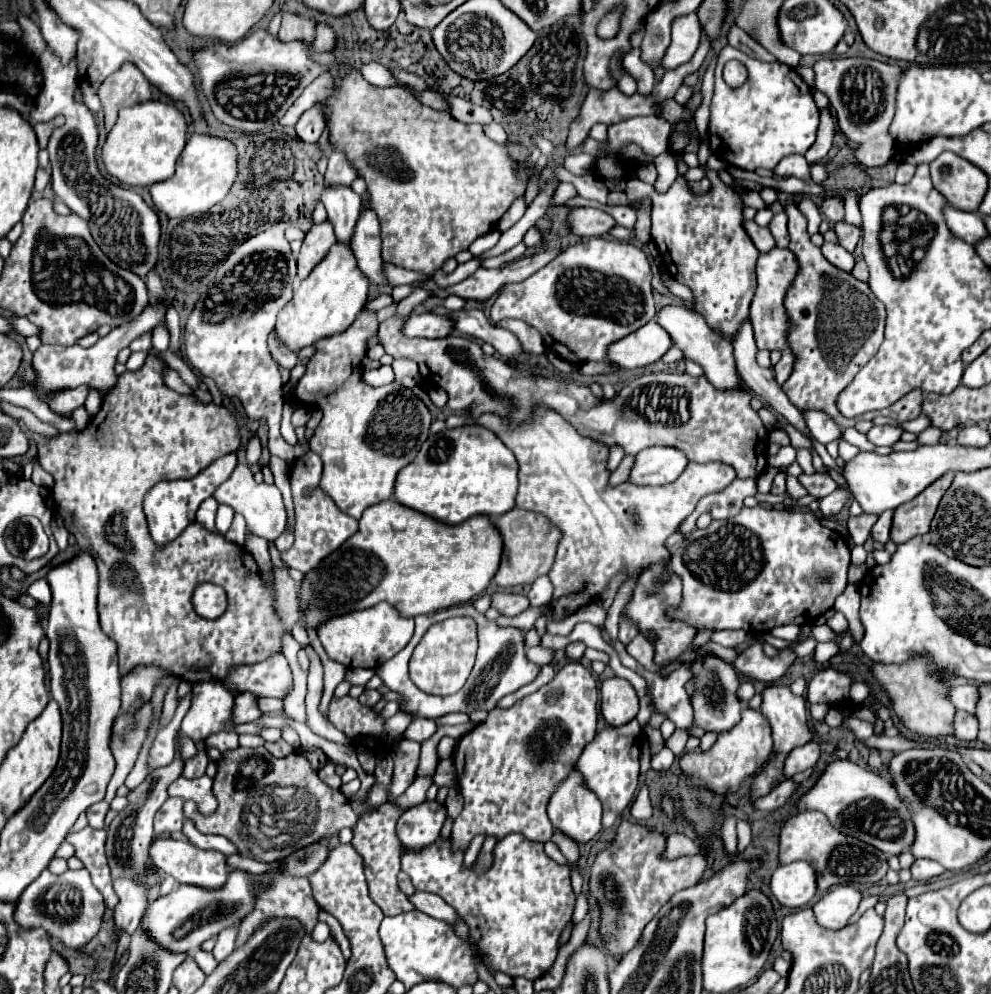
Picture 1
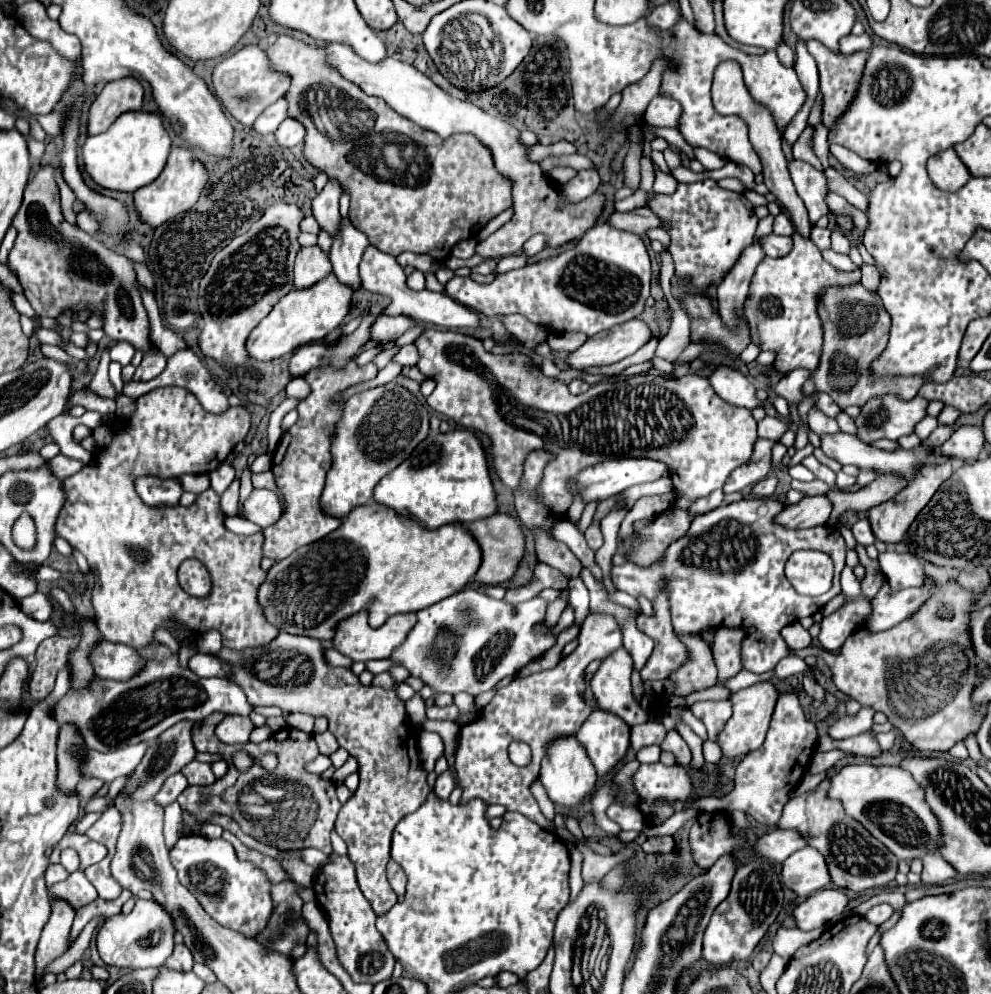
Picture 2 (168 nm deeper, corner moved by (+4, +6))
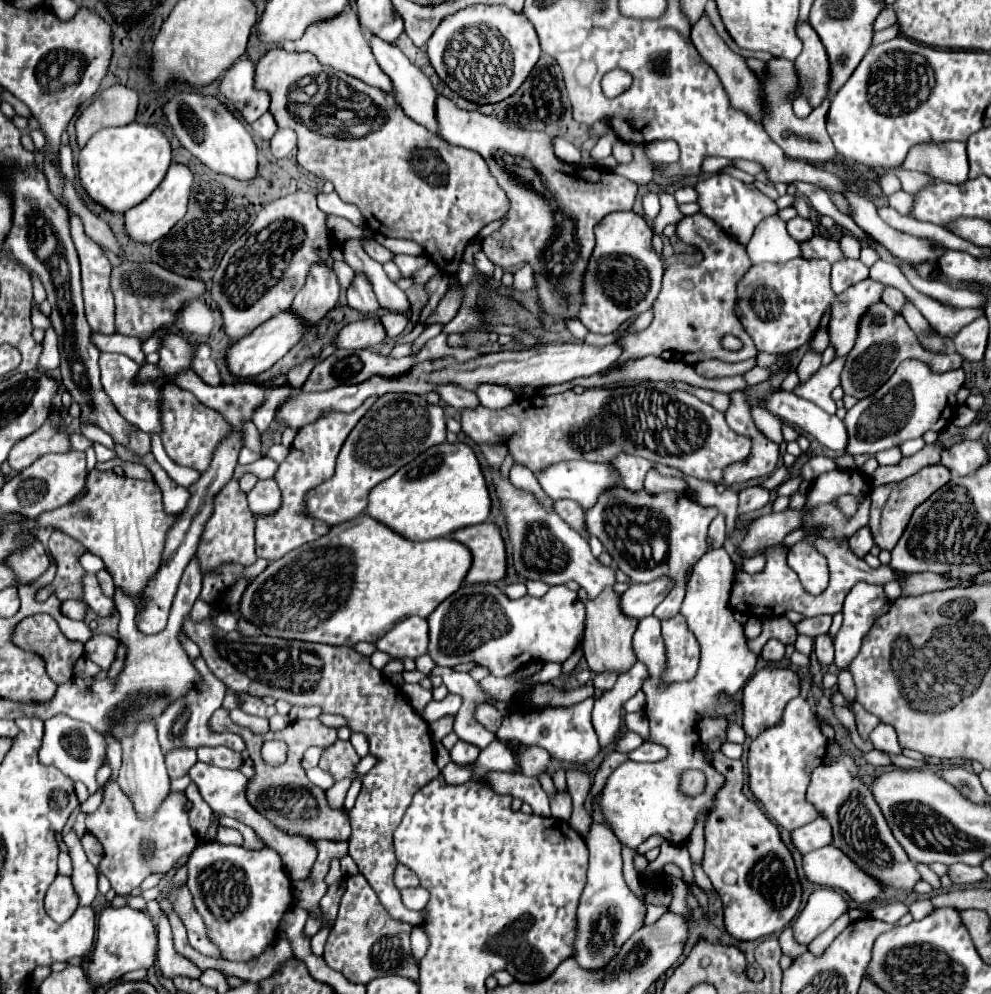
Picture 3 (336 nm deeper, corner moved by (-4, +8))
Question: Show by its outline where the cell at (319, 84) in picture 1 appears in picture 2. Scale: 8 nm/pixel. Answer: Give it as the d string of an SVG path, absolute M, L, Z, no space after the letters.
M282 97L278 99L274 105L270 105L252 125L258 133L266 135L266 133L274 133L278 129L278 125L288 117L288 101Z

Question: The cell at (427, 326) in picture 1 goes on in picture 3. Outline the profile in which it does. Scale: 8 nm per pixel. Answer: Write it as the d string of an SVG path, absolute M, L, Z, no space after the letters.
M378 317L360 319L354 323L348 323L334 339L332 345L336 349L368 349L386 339L386 331Z

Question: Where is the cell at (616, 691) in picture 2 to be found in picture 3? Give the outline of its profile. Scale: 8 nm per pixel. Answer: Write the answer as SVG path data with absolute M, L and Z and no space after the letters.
M606 587L594 599L590 599L584 589L580 589L578 597L582 599L582 603L586 607L586 631L584 631L582 647L584 647L584 657L586 657L590 671L594 671L594 673L602 673L602 671L626 673L636 663L634 651L630 651L630 643L632 643L632 635L638 627L638 621L630 619L622 613L620 595L612 587Z

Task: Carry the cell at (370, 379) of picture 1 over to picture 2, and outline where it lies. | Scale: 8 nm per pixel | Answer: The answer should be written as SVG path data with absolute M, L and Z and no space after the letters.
M350 359L344 369L338 369L338 367L334 369L328 363L326 369L316 367L302 377L312 387L312 393L308 399L298 403L296 409L298 409L300 417L298 417L296 425L290 427L282 435L278 449L274 451L274 457L272 457L272 473L276 477L278 489L282 491L282 495L286 499L288 509L280 517L278 523L264 529L264 555L266 557L270 557L274 561L282 561L288 555L292 555L298 547L316 543L342 525L340 517L326 515L322 505L320 505L320 495L324 489L324 477L326 477L328 469L332 467L330 433L334 431L334 421L338 421L338 417L342 413L342 403L332 405L330 401L332 401L332 397L336 397L346 387L374 379L376 373L378 373L378 369L374 363L368 363L364 367L356 367L354 359Z

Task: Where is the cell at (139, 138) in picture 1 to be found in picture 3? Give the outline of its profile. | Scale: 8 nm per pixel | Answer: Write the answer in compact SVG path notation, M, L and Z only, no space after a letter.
M142 123L102 129L78 155L78 181L86 195L110 213L124 213L142 203L164 179L170 167L170 143L160 129Z

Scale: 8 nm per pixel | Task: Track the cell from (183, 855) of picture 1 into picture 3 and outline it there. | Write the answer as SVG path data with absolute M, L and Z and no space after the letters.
M200 843L188 861L188 889L194 897L194 907L204 919L206 935L226 961L252 961L276 941L278 925L288 909L294 907L292 881L284 871L282 859L274 849L246 849L238 845Z

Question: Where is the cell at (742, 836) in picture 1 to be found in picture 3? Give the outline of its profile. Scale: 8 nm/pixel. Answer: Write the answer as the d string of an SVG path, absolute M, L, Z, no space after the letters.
M796 697L792 699L784 713L780 723L776 723L772 729L762 731L748 749L748 785L754 793L754 797L762 803L768 817L778 823L780 827L794 831L810 821L814 821L820 813L812 803L806 801L806 787L810 783L812 769L822 763L826 755L828 739L820 733L818 719L812 713L806 699Z

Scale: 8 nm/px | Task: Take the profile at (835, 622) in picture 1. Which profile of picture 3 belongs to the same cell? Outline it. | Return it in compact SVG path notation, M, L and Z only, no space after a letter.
M858 583L844 601L844 623L834 639L836 667L846 669L862 647L862 639L870 633L874 621L888 613L890 601L882 587Z

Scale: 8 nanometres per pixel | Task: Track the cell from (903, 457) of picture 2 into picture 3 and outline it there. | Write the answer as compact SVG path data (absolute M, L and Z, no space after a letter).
M772 391L764 395L762 403L770 409L770 413L778 415L794 427L800 427L804 433L812 435L832 451L846 449L844 423L836 415L828 415L820 407L816 407L812 401L796 397L794 393Z

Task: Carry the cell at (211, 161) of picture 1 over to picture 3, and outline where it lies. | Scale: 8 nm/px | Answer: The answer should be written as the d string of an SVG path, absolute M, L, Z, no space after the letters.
M170 165L158 189L148 199L144 199L140 205L124 213L124 233L136 243L154 243L156 239L164 237L184 217L188 197L190 197L190 187L192 187L190 169L184 165Z

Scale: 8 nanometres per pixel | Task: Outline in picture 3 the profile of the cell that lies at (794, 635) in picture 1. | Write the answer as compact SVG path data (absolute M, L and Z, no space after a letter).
M830 635L814 637L814 653L816 653L820 665L832 665L834 663L834 643L832 643Z

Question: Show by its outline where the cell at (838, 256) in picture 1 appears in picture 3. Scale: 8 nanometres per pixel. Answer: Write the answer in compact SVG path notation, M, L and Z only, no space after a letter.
M844 259L842 263L832 265L832 291L840 295L848 287L864 281L866 277L868 277L868 267L862 261Z

